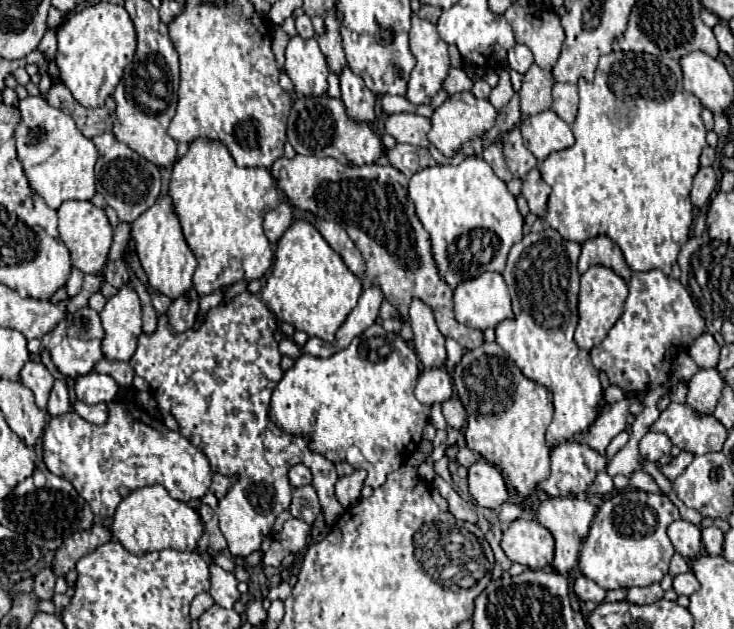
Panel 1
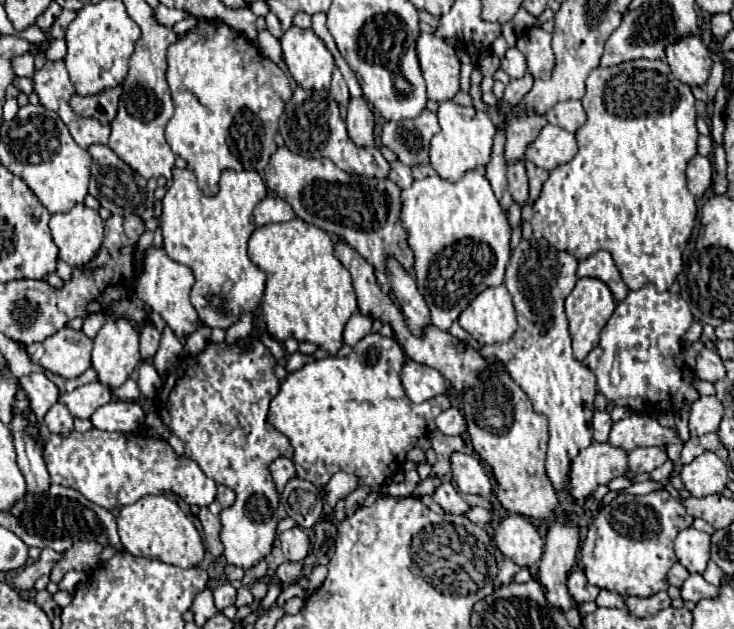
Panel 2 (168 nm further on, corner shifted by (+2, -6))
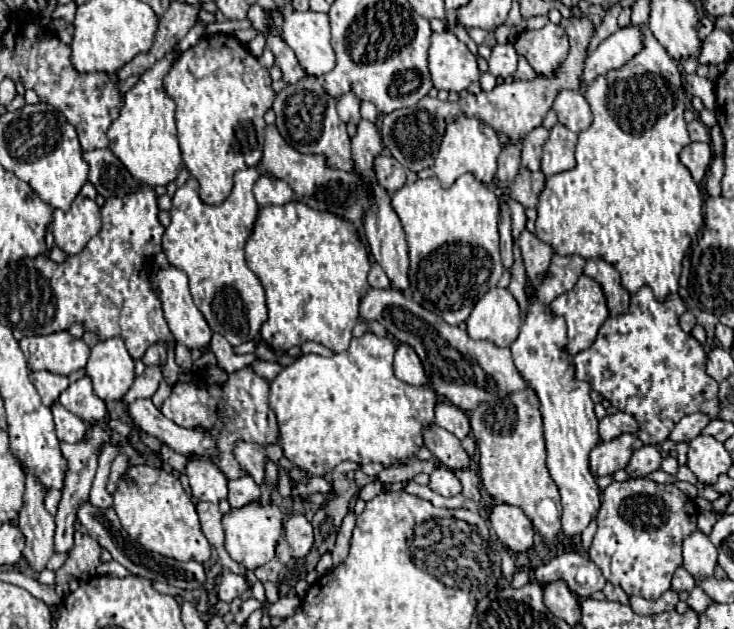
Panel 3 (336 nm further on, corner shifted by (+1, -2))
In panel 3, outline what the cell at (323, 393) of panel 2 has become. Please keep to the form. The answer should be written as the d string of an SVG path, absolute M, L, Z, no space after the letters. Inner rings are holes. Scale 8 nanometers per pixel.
M366 332L360 338L352 338L348 350L342 354L332 354L328 358L302 354L294 364L286 366L274 382L270 382L268 406L278 418L284 456L296 468L308 476L326 476L344 460L356 464L380 462L390 466L398 458L412 458L416 454L422 446L424 428L434 424L434 408L440 404L440 398L430 386L414 388L402 384L392 372L394 352L396 344L388 336L380 338L374 332Z

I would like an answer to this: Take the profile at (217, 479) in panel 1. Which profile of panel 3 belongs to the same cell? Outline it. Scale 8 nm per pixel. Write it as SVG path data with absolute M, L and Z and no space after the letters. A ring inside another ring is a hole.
M250 476L228 482L228 502L232 508L242 508L260 498L260 488Z

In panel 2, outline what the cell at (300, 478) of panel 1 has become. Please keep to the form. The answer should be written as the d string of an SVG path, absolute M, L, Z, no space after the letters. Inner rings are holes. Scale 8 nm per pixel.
M279 456L277 460L273 460L273 464L269 464L269 472L275 482L275 488L281 492L285 488L285 484L295 476L295 466L289 458Z

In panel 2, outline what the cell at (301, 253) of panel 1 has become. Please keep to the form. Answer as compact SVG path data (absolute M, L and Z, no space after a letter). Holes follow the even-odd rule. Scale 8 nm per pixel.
M293 218L289 222L265 224L261 228L255 228L249 238L247 252L251 262L261 268L267 276L265 296L261 302L267 332L281 344L287 338L295 338L297 342L313 342L315 346L323 348L329 356L337 356L339 348L343 346L343 328L351 314L357 312L357 298L351 286L349 270L335 256L333 238L325 230L305 224L301 218Z

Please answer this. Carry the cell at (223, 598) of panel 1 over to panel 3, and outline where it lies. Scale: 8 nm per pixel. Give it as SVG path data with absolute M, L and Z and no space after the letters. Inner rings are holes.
M226 572L218 584L218 600L232 602L234 598L242 596L246 592L246 580L240 574Z

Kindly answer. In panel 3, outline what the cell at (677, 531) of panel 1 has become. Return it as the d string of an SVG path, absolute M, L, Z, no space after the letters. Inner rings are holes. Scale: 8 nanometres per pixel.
M696 530L690 536L686 536L682 542L682 554L684 554L684 568L690 574L694 574L696 580L714 574L716 548L704 532Z

